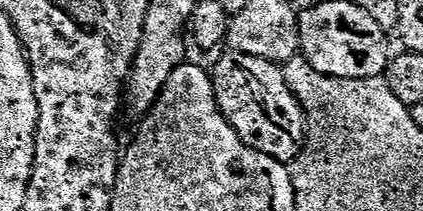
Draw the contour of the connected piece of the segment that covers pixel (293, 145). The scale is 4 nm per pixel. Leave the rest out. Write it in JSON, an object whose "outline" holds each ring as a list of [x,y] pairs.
{"outline":[[[224,52],[216,67],[211,67],[210,77],[218,108],[242,144],[279,162],[295,162],[304,149],[306,119],[300,101],[286,84],[283,69],[275,62],[262,60],[262,56]]]}

